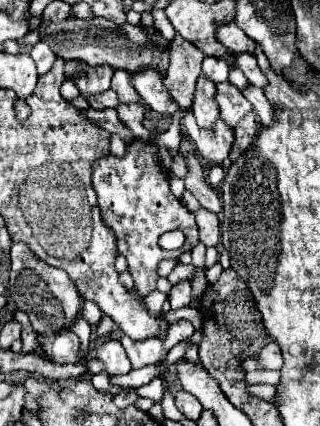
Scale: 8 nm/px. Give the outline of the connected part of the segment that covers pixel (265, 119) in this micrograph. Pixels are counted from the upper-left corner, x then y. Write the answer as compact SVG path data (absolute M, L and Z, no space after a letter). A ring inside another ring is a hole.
M248 85L248 87L242 91L242 95L252 103L252 107L254 107L254 111L258 113L260 121L262 121L264 125L270 123L270 119L272 119L272 107L270 107L270 101L266 99L264 91L258 89L258 87L254 87L254 85Z

